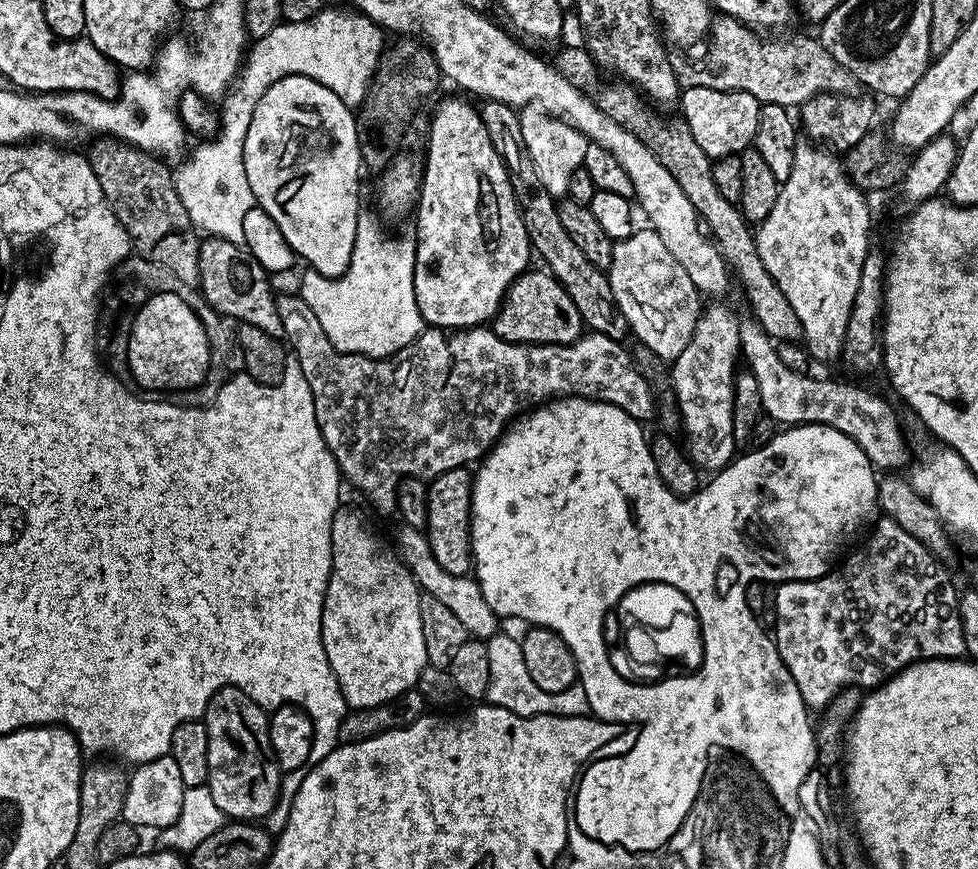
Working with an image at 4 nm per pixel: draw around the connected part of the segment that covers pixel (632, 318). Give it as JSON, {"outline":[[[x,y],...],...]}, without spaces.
{"outline":[[[651,227],[633,230],[625,240],[612,245],[612,261],[607,268],[610,290],[614,290],[614,302],[622,310],[631,335],[645,344],[654,355],[671,362],[686,350],[694,334],[694,326],[702,311],[701,293],[690,282],[686,270],[674,262],[674,254]]]}

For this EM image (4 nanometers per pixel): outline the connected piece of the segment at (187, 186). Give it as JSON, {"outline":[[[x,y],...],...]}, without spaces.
{"outline":[[[339,6],[326,8],[314,18],[306,22],[277,24],[276,28],[266,38],[255,41],[247,49],[246,59],[234,81],[218,104],[220,126],[215,136],[205,139],[192,152],[192,157],[180,163],[172,171],[172,181],[178,196],[182,199],[182,206],[186,207],[192,225],[201,233],[209,237],[217,236],[226,242],[243,245],[243,219],[246,212],[254,206],[250,182],[246,182],[244,169],[244,147],[246,146],[246,130],[250,130],[250,118],[254,114],[254,106],[266,94],[269,84],[278,82],[287,76],[305,76],[338,94],[347,108],[357,109],[364,100],[368,84],[380,65],[380,55],[386,47],[385,29],[375,24],[368,16],[361,16],[355,10],[343,12]]]}

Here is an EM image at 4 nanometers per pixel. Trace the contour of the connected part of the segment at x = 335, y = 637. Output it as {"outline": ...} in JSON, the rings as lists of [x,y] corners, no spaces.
{"outline":[[[341,506],[332,519],[332,573],[322,606],[322,646],[349,709],[385,704],[407,688],[417,687],[422,670],[428,664],[420,617],[420,587],[408,573],[404,561],[389,545],[388,549],[371,528],[371,522],[356,508]]]}

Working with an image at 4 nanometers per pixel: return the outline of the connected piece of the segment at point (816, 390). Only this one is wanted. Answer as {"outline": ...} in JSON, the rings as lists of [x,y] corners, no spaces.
{"outline":[[[755,322],[741,323],[739,342],[741,355],[743,359],[746,358],[749,371],[758,381],[762,409],[774,417],[778,424],[829,425],[858,443],[873,467],[890,472],[909,465],[911,458],[898,416],[884,399],[860,386],[816,379],[812,374],[790,370],[778,358],[772,339]]]}

